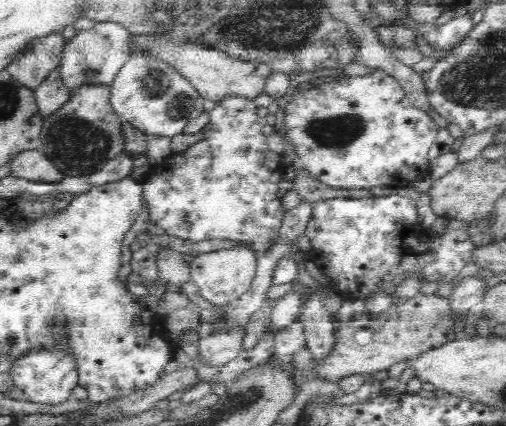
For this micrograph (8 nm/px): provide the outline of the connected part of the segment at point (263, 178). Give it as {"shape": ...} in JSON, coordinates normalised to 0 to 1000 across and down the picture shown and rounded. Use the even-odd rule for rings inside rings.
{"shape":[[[457,225],[441,237],[431,237],[429,246],[411,265],[415,286],[403,303],[403,324],[389,331],[383,338],[383,352],[372,362],[372,371],[358,383],[348,383],[346,376],[340,380],[326,378],[322,383],[322,397],[314,406],[296,413],[294,425],[283,430],[283,477],[281,484],[289,484],[294,498],[294,521],[300,528],[314,531],[324,538],[334,552],[352,556],[352,561],[366,566],[409,566],[409,563],[453,563],[472,570],[484,580],[504,587],[512,601],[532,594],[559,556],[555,545],[557,526],[563,512],[565,493],[555,474],[555,465],[547,462],[547,432],[557,423],[559,401],[563,387],[557,378],[557,362],[547,362],[532,350],[528,343],[528,319],[516,308],[518,298],[526,291],[520,261],[510,256],[498,232]]]}

